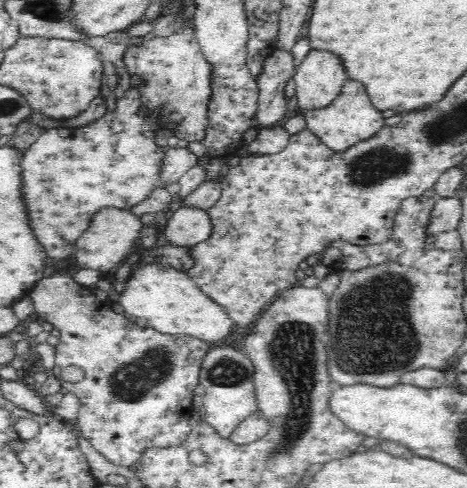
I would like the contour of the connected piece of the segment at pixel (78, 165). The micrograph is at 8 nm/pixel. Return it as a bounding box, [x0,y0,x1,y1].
[19,82,164,260]

